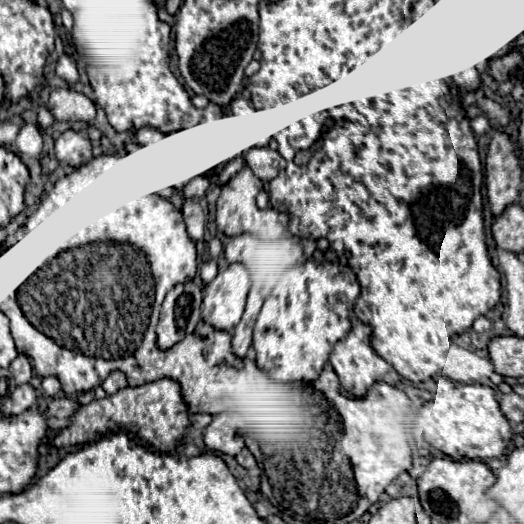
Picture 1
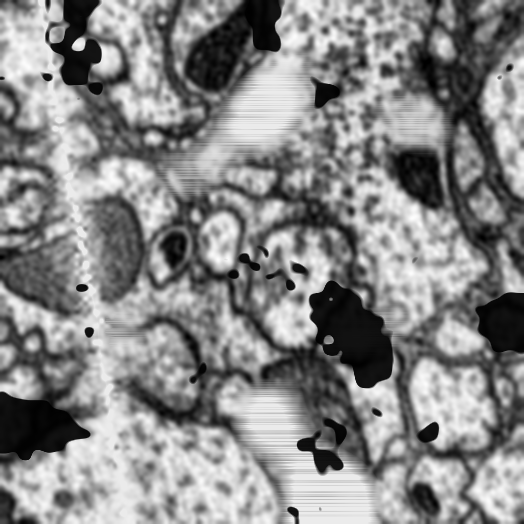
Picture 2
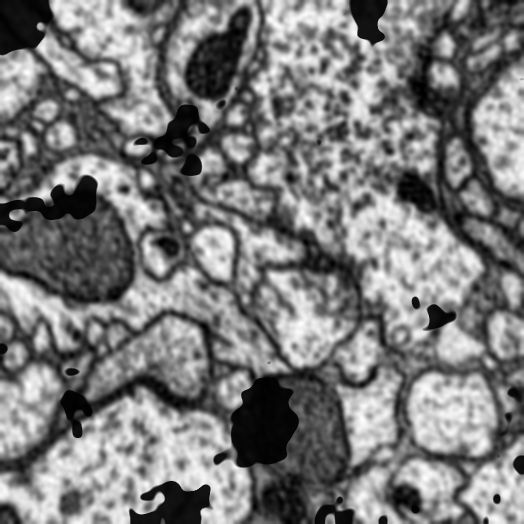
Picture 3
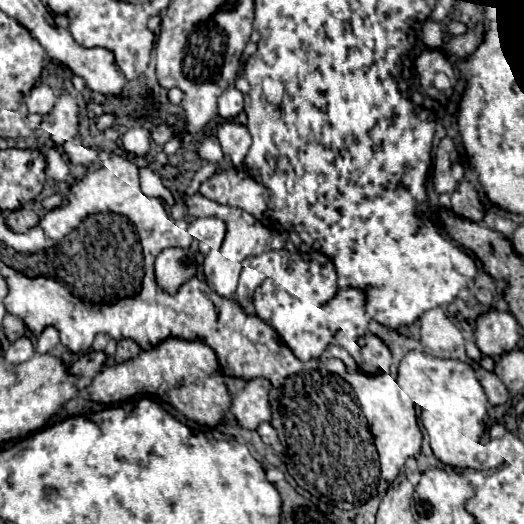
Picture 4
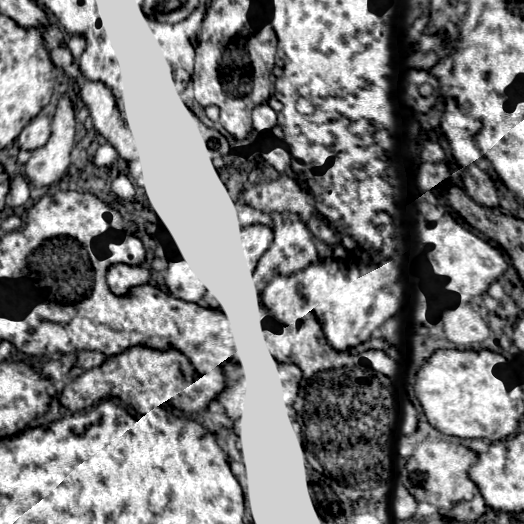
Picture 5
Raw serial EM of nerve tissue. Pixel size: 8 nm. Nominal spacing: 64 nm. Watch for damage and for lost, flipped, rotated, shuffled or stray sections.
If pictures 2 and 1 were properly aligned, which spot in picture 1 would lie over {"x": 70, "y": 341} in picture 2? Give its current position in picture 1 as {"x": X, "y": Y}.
{"x": 81, "y": 379}

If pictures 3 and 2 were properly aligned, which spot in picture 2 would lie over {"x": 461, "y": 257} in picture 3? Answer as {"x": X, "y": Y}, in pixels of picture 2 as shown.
{"x": 463, "y": 257}

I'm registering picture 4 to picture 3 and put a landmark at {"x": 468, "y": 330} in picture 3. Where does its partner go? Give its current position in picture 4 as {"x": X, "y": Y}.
{"x": 455, "y": 323}

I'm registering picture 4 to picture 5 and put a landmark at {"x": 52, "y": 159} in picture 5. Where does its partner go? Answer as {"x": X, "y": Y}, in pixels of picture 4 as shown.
{"x": 59, "y": 123}

